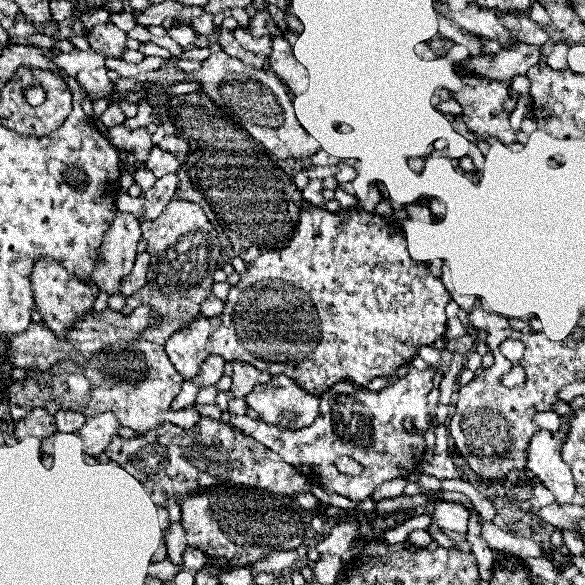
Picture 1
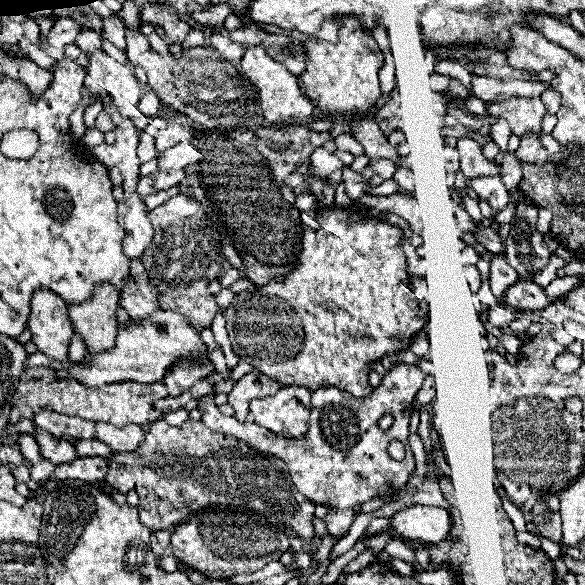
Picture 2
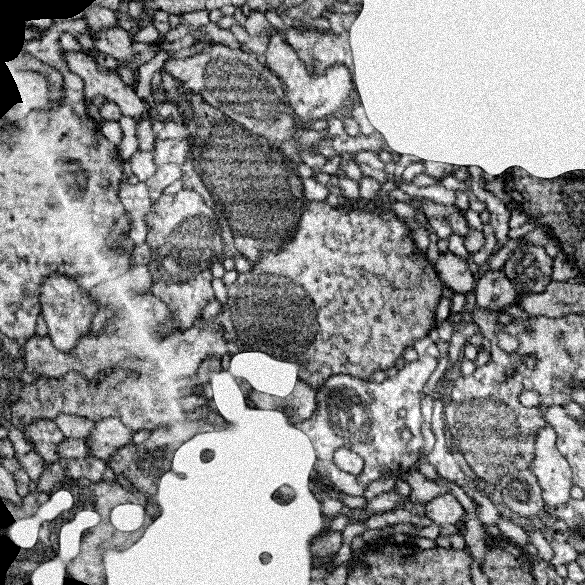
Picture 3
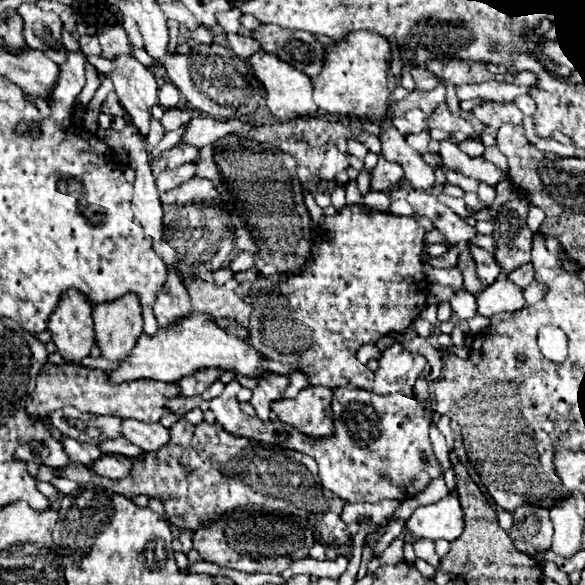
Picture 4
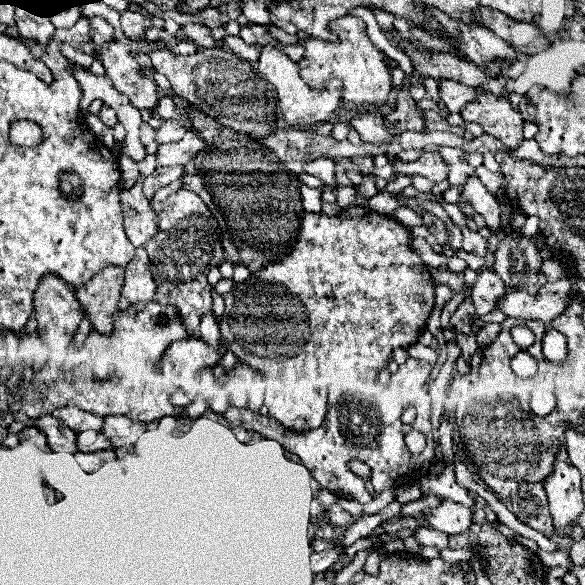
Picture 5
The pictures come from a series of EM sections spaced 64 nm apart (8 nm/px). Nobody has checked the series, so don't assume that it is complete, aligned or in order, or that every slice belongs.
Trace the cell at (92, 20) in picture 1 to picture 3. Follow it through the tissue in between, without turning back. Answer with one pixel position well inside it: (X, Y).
(99, 18)

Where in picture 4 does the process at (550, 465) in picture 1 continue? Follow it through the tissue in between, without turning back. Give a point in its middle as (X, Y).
(568, 520)

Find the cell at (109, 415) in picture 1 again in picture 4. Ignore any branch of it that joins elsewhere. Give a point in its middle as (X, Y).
(149, 437)

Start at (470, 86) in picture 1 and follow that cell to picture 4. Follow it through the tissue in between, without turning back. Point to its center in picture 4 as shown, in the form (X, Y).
(493, 114)

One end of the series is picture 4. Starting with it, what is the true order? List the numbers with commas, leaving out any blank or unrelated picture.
4, 2, 5, 3, 1

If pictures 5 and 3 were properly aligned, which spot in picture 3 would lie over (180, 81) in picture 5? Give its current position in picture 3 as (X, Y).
(185, 76)

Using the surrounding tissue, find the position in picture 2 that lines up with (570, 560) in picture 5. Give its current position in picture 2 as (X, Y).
(581, 562)

